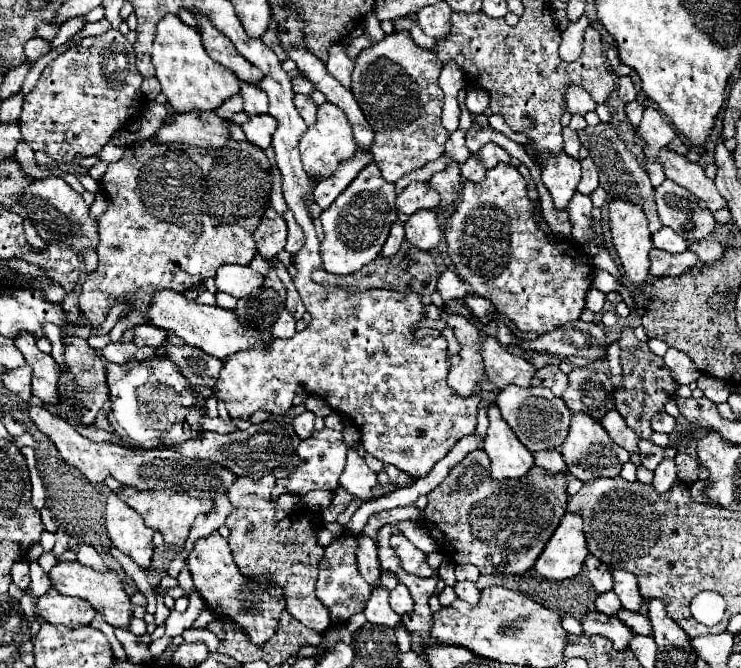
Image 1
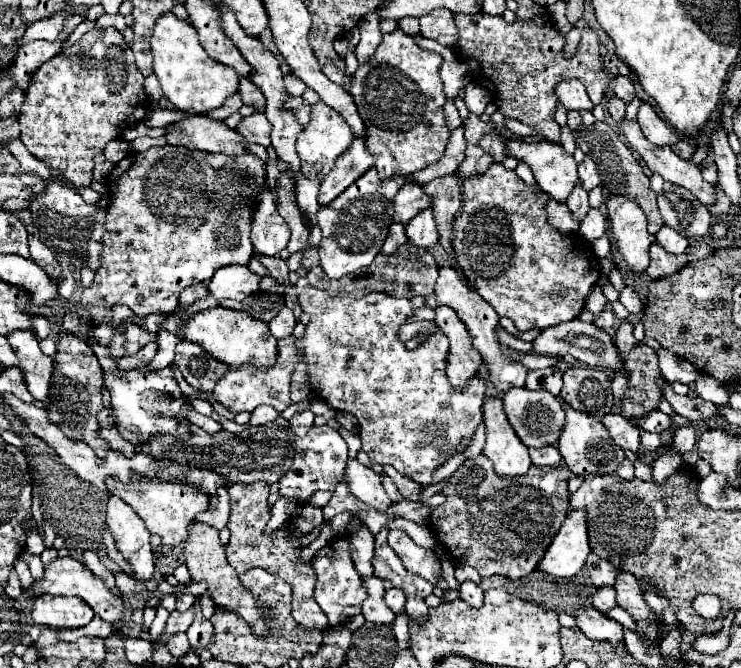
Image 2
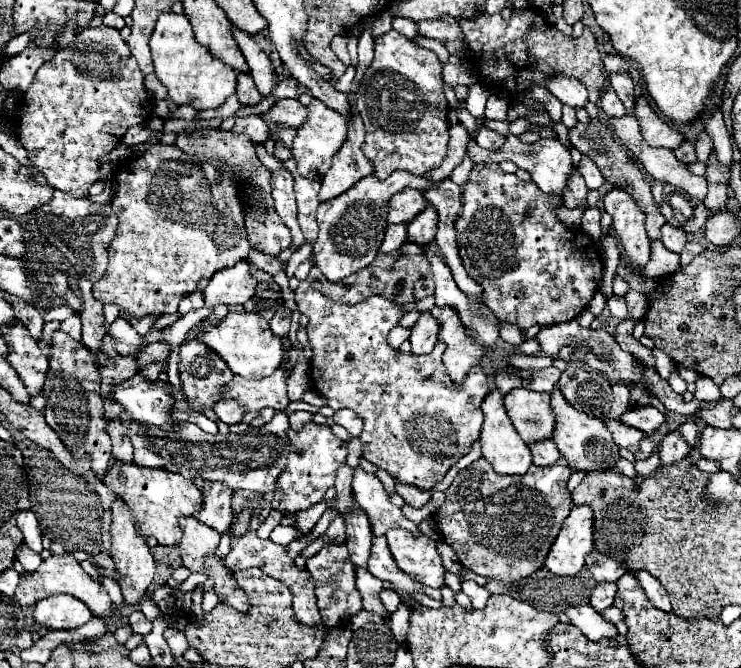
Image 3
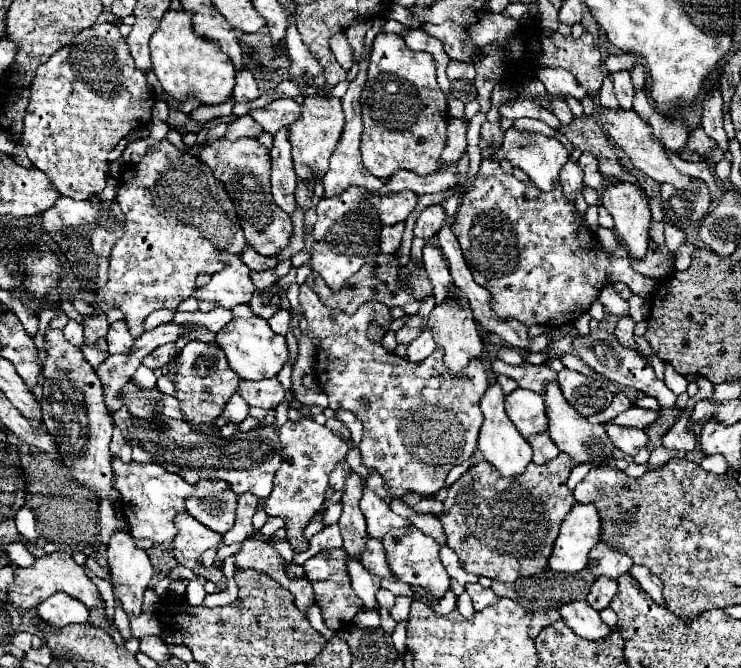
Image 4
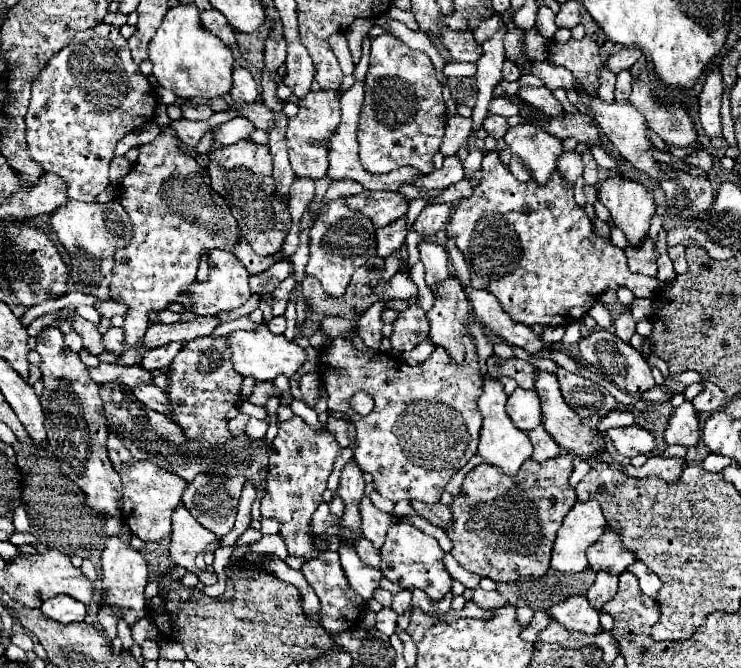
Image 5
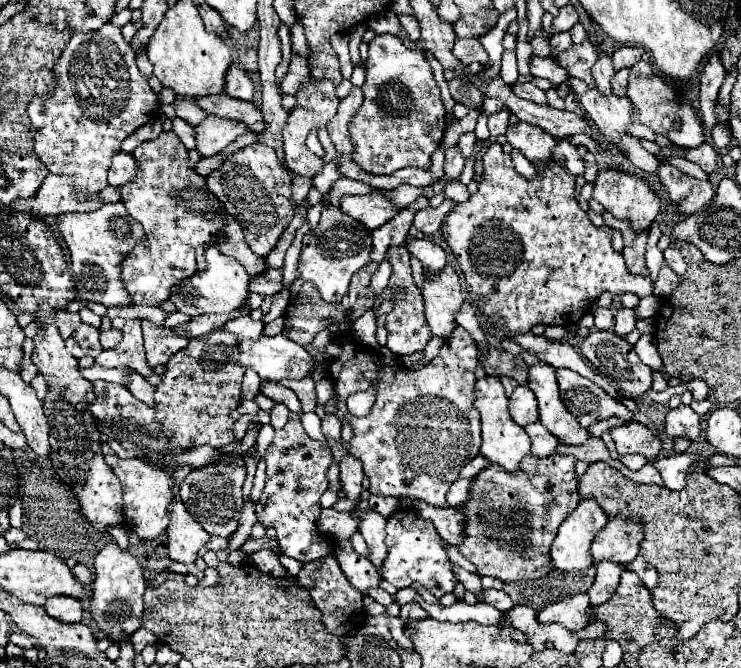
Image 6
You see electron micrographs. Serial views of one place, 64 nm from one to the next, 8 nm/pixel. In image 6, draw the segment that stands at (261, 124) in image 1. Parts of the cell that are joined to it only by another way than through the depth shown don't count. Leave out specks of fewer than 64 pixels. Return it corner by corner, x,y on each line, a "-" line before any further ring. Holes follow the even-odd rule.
208,116
202,124
196,126
196,150
200,156
214,156
246,132
248,130
244,124
236,124
236,120
220,120
216,116

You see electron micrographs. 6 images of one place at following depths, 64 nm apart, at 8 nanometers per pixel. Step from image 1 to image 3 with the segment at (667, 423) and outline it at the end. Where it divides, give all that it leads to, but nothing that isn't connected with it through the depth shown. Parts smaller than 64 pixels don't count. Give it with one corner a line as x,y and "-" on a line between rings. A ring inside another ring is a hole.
646,406
646,408
628,410
626,414
620,416
620,420
632,428
638,428
646,434
652,434
666,420
666,416
662,412
658,412
654,406

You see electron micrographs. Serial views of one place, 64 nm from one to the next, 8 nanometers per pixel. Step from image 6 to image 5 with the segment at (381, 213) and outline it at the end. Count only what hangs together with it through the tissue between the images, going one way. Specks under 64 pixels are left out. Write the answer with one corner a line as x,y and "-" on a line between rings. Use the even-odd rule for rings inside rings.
360,192
348,198
348,206
354,210
362,210
376,226
388,226
394,220
406,216
410,200
396,192

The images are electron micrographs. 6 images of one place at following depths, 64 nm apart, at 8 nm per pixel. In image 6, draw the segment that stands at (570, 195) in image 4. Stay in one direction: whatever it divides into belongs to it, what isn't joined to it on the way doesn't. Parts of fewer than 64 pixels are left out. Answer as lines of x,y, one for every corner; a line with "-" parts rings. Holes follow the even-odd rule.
562,138
558,140
558,148
554,148
554,160
564,166
572,176
580,176
584,174
584,162
576,150
576,146
570,144
570,138

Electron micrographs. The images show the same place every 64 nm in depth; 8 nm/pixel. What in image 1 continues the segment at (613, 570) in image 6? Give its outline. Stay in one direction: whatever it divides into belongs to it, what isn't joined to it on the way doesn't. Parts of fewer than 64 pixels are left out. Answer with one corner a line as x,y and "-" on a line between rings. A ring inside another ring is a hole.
606,592
596,598
596,608
598,608
598,612
602,612
606,616
616,616
618,610
622,608
622,604
614,592

